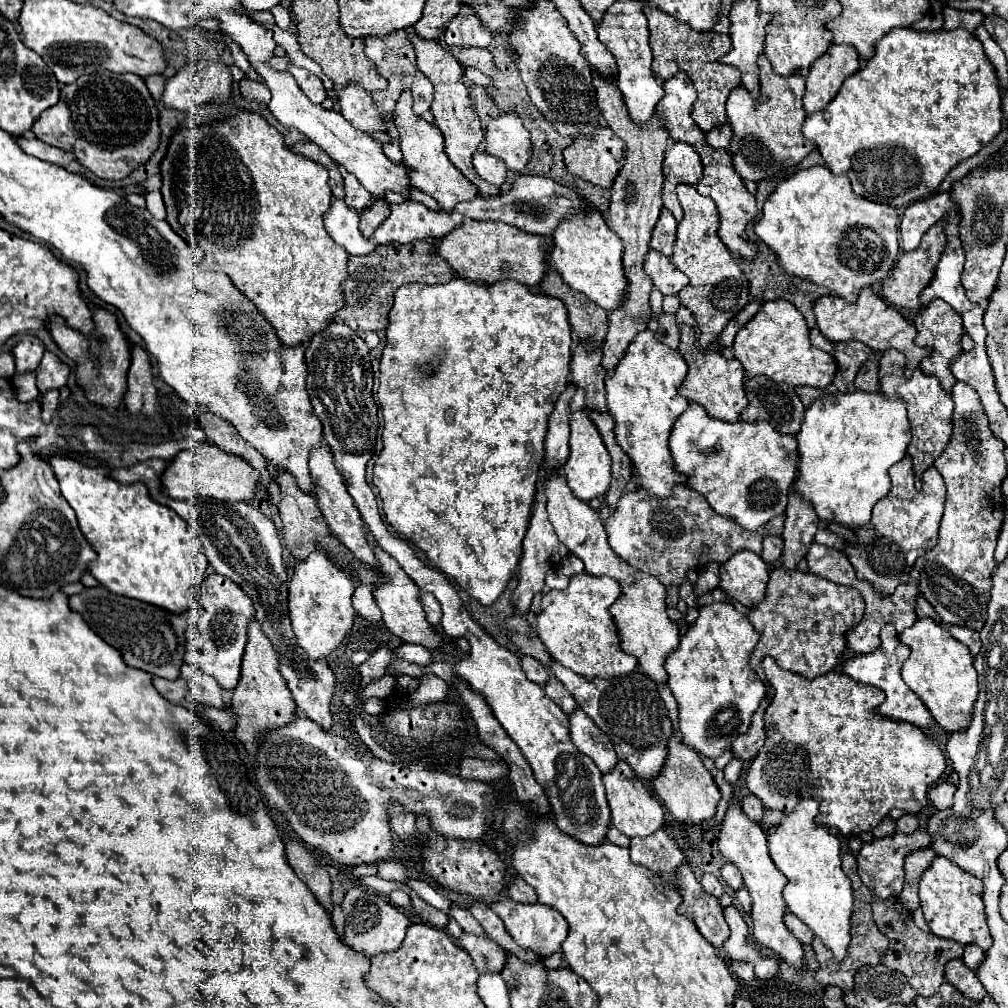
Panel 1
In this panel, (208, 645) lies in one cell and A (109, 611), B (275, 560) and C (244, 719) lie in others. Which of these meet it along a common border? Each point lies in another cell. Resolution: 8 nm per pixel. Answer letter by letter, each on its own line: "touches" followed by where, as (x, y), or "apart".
A: touches (186, 649)
B: touches (241, 589)
C: touches (243, 653)

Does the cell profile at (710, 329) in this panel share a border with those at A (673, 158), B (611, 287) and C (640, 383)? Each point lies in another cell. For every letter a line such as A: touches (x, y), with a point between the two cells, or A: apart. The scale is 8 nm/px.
A: touches (679, 200)
B: apart
C: apart

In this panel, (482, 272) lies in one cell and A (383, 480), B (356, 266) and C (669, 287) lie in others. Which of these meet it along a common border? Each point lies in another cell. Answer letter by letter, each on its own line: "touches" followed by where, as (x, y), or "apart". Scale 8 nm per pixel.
A: touches (496, 281)
B: touches (443, 259)
C: apart

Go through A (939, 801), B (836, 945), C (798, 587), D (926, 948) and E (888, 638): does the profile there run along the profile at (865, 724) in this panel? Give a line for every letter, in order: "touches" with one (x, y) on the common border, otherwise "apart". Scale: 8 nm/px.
A: touches (928, 791)
B: touches (817, 812)
C: touches (774, 690)
D: apart
E: touches (881, 702)

